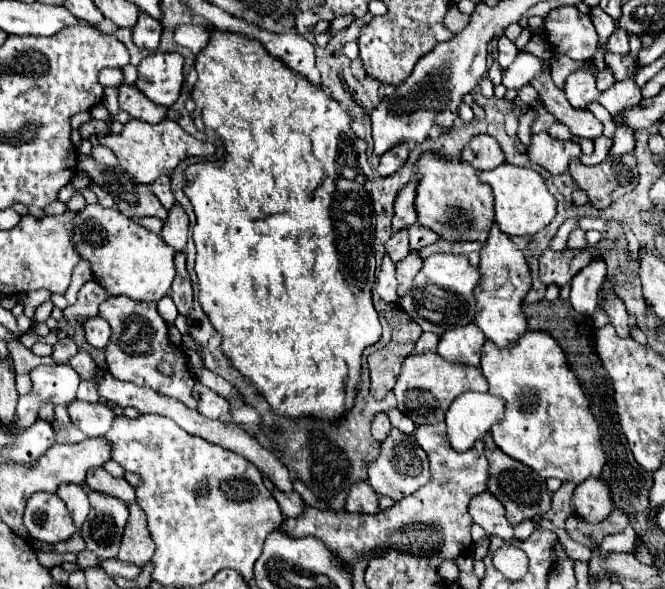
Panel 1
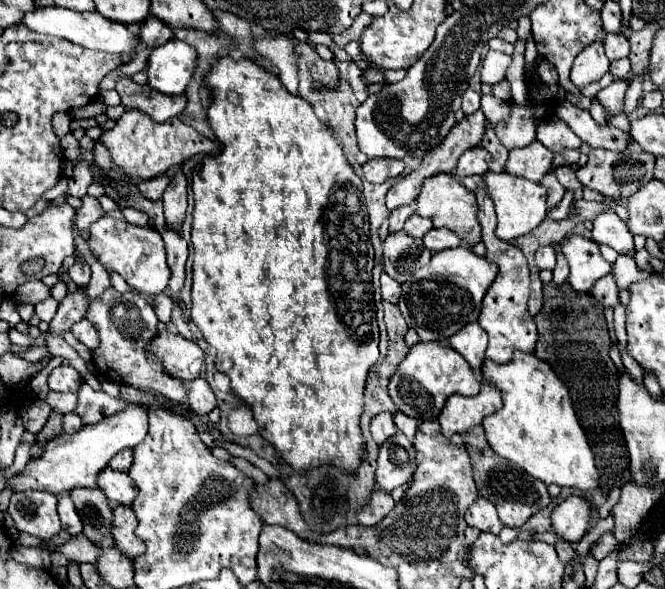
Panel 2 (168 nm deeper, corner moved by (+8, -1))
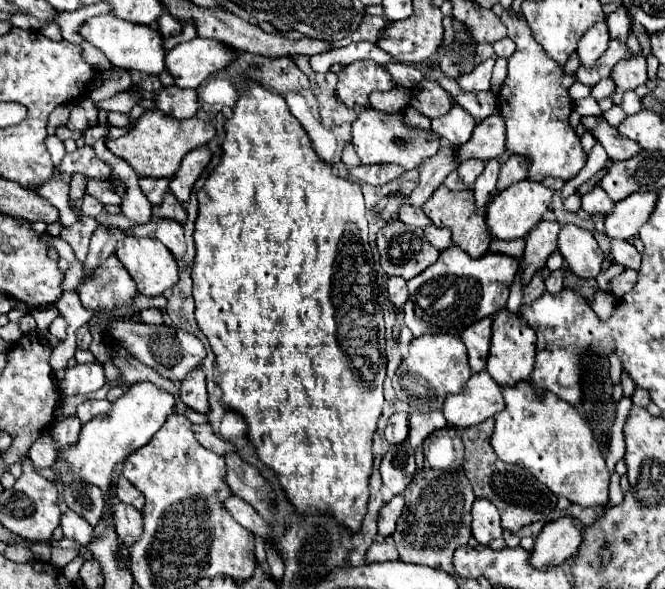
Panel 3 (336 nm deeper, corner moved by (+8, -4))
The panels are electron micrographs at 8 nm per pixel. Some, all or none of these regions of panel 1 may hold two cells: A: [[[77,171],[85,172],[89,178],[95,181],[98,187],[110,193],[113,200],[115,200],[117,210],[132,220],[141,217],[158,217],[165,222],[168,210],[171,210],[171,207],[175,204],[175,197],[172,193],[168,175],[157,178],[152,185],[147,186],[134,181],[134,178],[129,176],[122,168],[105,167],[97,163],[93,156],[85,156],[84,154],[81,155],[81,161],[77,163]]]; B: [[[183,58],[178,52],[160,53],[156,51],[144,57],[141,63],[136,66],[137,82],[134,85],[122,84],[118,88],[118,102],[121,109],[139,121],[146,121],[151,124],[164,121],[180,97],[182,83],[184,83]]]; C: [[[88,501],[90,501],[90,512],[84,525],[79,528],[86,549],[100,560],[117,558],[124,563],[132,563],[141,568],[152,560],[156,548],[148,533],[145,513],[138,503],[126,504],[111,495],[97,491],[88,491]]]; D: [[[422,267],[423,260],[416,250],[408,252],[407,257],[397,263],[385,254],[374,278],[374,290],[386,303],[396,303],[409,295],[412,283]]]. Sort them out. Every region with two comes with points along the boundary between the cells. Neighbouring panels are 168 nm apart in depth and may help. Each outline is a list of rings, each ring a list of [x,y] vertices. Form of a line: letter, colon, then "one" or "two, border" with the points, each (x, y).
A: two, border (150, 186), (150, 190), (160, 204), (168, 209)
B: two, border (133, 85), (156, 104), (170, 109)
C: two, border (128, 504), (127, 520), (119, 541), (117, 557)
D: two, border (395, 263), (395, 277), (397, 281), (395, 292), (399, 298)

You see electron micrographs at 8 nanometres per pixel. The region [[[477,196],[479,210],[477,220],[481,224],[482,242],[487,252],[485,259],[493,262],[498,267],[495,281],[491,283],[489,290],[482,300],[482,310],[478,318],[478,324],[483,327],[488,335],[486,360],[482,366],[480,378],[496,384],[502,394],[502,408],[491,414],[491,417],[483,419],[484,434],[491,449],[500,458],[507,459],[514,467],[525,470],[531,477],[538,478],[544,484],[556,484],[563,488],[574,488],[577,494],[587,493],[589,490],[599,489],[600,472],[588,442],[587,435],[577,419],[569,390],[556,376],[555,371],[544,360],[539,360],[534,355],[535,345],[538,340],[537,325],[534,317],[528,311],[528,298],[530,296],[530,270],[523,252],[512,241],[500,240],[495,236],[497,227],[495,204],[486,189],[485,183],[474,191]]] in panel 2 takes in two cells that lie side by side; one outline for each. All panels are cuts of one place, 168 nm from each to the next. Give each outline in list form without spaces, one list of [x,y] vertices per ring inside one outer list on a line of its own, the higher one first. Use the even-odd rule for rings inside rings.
[[[485,183],[478,186],[474,191],[477,196],[479,210],[477,220],[481,224],[482,242],[487,252],[485,259],[493,262],[498,267],[495,281],[491,283],[489,290],[482,300],[482,310],[478,318],[478,324],[483,327],[488,335],[488,346],[486,359],[498,364],[506,364],[511,361],[515,351],[522,351],[526,354],[534,354],[535,345],[538,340],[537,325],[534,317],[528,311],[528,298],[530,296],[530,270],[527,259],[523,252],[512,241],[500,240],[495,236],[494,230],[497,227],[495,204],[491,195],[486,189]]]
[[[515,351],[513,359],[506,364],[498,364],[486,359],[482,366],[480,378],[496,384],[502,394],[502,408],[483,419],[484,434],[491,449],[500,458],[507,459],[514,467],[525,470],[531,477],[538,478],[544,484],[556,484],[563,488],[574,488],[577,494],[599,489],[600,472],[588,442],[587,435],[577,419],[569,390],[556,376],[555,371],[544,360],[534,354]]]

